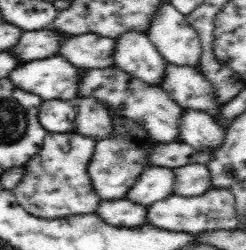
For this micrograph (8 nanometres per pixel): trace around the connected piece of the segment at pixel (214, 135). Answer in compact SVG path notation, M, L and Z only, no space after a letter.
M182 109L182 118L179 123L180 142L192 146L196 151L212 149L216 152L224 145L226 131L204 110Z

